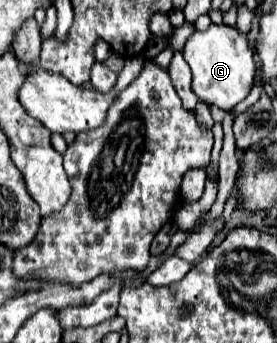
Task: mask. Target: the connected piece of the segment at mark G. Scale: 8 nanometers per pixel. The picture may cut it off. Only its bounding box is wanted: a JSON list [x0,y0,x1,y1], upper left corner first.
[182,24,256,110]

